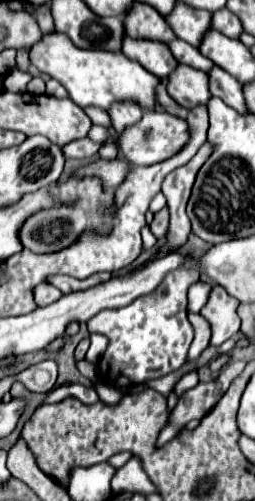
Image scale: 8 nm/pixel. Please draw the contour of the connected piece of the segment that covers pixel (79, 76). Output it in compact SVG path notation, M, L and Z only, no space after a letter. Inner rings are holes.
M51 33L31 47L29 59L41 73L47 73L49 77L57 79L69 91L69 97L83 109L99 107L109 111L111 105L119 101L135 103L143 111L157 111L159 107L155 95L155 87L161 83L159 77L145 71L137 61L127 59L123 53L79 49L69 41L67 35Z

